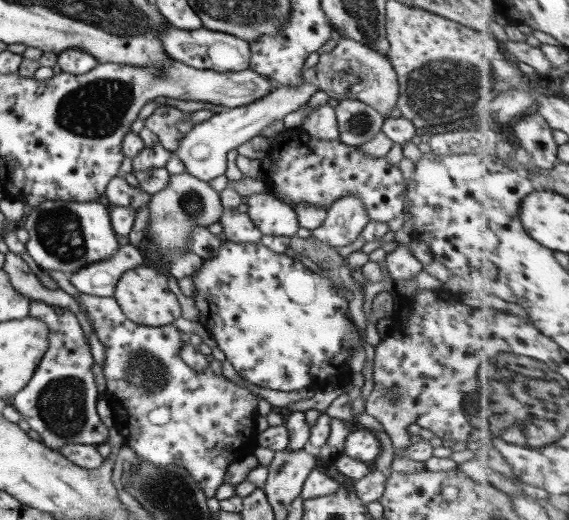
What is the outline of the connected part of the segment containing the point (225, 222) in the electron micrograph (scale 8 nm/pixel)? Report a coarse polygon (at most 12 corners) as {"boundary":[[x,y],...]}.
{"boundary":[[222,211],[218,223],[227,241],[260,243],[262,233],[248,214]]}

